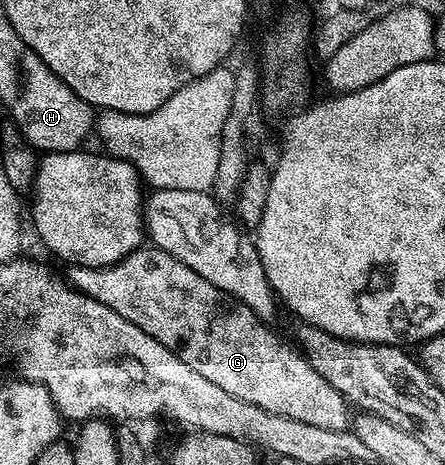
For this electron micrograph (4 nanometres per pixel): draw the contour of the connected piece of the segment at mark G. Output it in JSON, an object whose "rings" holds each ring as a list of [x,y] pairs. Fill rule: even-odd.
{"rings":[[[140,247],[114,265],[103,269],[72,265],[65,271],[65,280],[70,282],[73,289],[79,289],[84,295],[104,303],[104,307],[112,307],[112,311],[116,311],[116,315],[124,315],[128,323],[136,323],[140,331],[152,335],[156,343],[160,343],[184,363],[188,363],[192,371],[204,375],[204,379],[228,391],[228,395],[236,395],[236,399],[244,399],[244,403],[252,403],[272,415],[296,419],[300,423],[308,423],[311,427],[345,429],[351,424],[352,413],[347,401],[338,394],[336,387],[332,387],[332,383],[328,383],[328,379],[321,377],[310,366],[310,362],[301,352],[292,345],[285,345],[273,333],[274,329],[258,319],[248,306],[218,290],[168,251],[155,247]]]}

